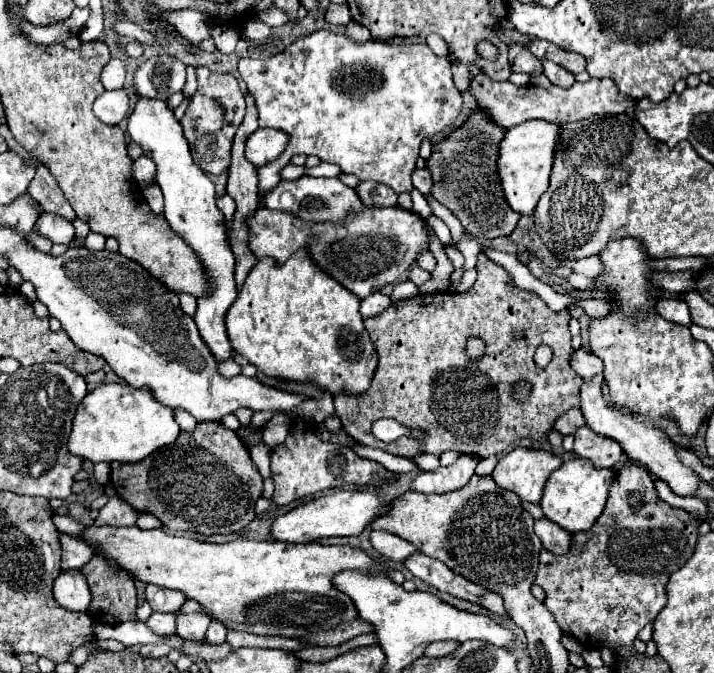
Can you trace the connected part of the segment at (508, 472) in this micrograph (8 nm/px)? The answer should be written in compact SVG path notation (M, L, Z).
M516 447L498 459L492 477L500 487L514 491L520 499L538 503L548 475L562 465L562 459L546 449Z

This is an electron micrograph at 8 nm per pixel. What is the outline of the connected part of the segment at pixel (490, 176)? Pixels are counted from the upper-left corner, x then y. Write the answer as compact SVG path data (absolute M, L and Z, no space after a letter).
M476 109L468 121L454 129L448 137L432 145L432 155L426 159L426 169L432 175L432 197L448 207L462 227L478 239L494 239L510 235L520 219L510 209L498 175L498 151L506 135L484 109Z

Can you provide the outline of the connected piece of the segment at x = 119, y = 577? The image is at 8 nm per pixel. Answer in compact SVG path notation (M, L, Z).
M94 555L80 571L84 573L90 585L92 603L88 607L88 615L96 623L120 625L126 621L136 621L136 587L134 579L124 569L120 569L116 563L112 565L112 561L104 561L104 555Z

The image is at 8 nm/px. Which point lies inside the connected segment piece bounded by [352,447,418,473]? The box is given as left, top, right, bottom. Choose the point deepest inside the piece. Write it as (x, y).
(393, 462)

